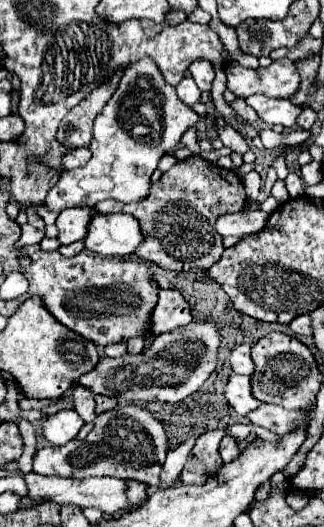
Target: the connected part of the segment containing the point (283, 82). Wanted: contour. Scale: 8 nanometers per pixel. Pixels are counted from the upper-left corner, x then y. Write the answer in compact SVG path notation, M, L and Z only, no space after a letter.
M282 58L272 62L268 68L242 68L236 62L230 62L224 66L224 72L228 76L228 90L232 90L236 96L250 96L250 94L266 94L272 98L292 98L298 92L300 76L292 60Z

